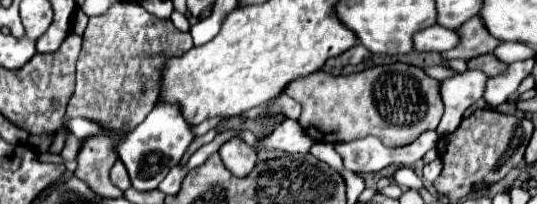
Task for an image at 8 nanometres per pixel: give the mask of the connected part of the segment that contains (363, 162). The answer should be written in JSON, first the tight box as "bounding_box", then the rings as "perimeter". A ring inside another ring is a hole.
{"bounding_box":[336,131,438,173],"perimeter":[[[436,131],[422,133],[414,143],[390,149],[376,137],[364,137],[354,141],[336,143],[336,151],[344,161],[344,169],[354,173],[372,173],[382,171],[388,165],[412,165],[414,161],[420,161],[422,155],[436,147],[438,141]]]}

